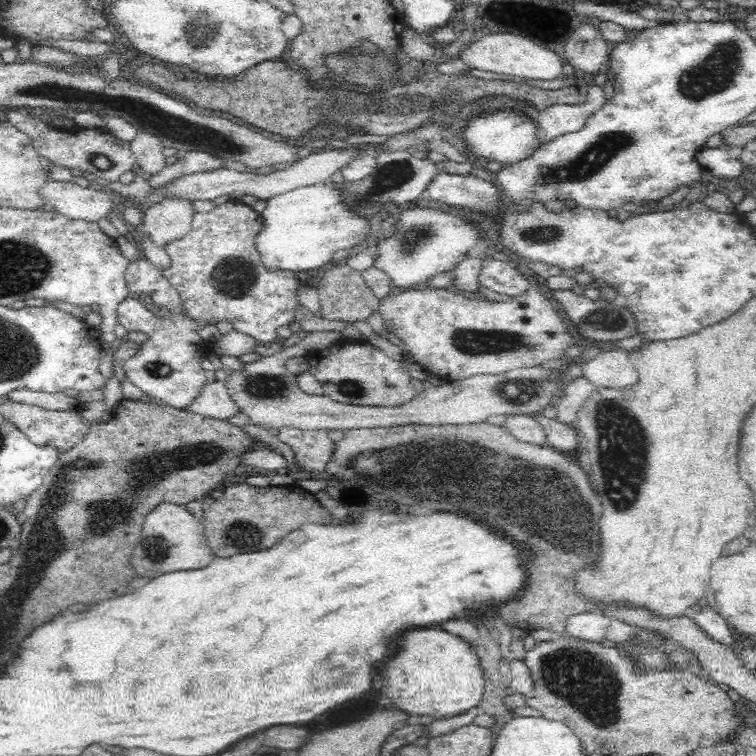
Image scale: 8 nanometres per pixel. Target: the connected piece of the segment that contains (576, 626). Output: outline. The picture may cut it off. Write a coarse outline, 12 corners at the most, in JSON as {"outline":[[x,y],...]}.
{"outline":[[602,612],[568,618],[564,636],[601,643],[610,625]]}

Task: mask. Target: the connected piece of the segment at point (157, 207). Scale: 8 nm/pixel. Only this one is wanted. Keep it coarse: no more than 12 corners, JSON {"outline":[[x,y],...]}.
{"outline":[[166,199],[144,210],[139,231],[163,247],[188,234],[194,209]]}

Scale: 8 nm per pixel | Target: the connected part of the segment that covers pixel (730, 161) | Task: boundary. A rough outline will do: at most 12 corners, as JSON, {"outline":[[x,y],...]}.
{"outline":[[704,147],[694,154],[703,170],[735,179],[743,164],[725,147]]}

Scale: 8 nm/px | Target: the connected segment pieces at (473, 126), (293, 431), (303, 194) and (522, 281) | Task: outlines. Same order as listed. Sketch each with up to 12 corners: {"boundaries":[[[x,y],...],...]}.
{"boundaries":[[[509,108],[464,126],[469,155],[502,166],[539,148],[534,121]],[[282,426],[294,469],[326,472],[335,443],[327,430]],[[316,182],[266,200],[267,268],[316,270],[372,234],[343,192]],[[482,263],[481,286],[513,298],[530,288],[514,265]]]}

